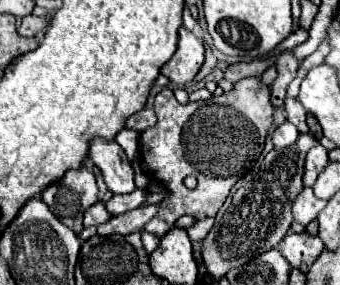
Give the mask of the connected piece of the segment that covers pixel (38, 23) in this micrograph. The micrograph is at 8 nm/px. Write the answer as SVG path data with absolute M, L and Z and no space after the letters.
M25 16L17 34L19 36L35 36L39 30L45 30L47 28L47 22L43 18L37 18L37 16Z

